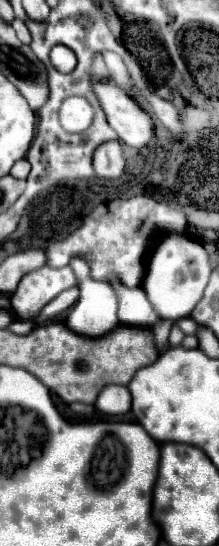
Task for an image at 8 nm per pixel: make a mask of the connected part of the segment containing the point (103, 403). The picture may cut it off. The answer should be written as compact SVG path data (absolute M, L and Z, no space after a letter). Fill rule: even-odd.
M116 384L106 386L96 400L96 408L108 416L126 414L130 410L130 406L132 406L130 390L126 386L116 386Z

